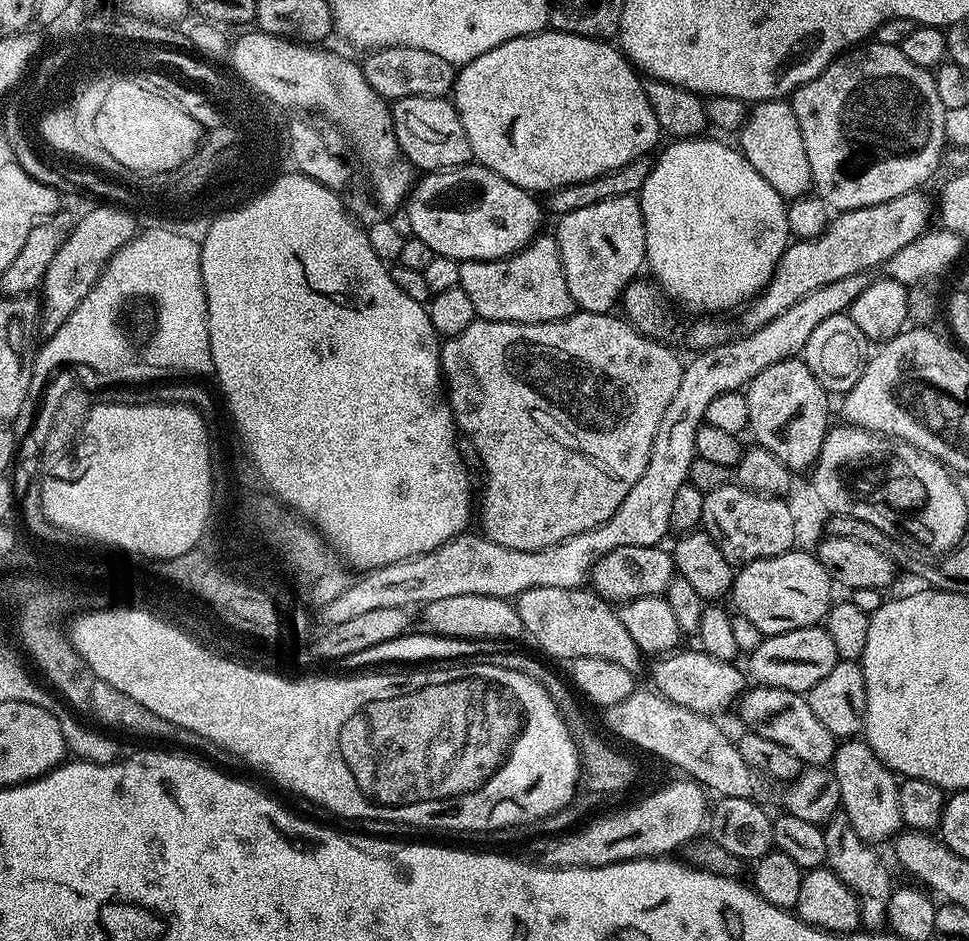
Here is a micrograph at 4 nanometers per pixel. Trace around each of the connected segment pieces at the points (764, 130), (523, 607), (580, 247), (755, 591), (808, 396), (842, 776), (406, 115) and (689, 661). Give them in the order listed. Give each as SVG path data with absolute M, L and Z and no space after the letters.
M787 99L759 101L749 111L748 121L740 127L738 139L738 151L746 158L746 162L750 162L750 166L754 166L754 170L758 170L758 174L762 174L762 178L766 178L766 182L770 182L770 186L774 186L774 190L783 196L785 201L797 200L799 196L807 196L813 191L810 158L806 158L802 130L798 130L798 118L794 118L794 110Z
M584 586L527 588L515 597L514 607L527 639L532 639L546 655L565 662L578 658L606 658L606 662L614 662L614 666L630 670L632 677L640 676L646 660L645 653L640 651L634 638L630 638L626 626L622 626L619 611L594 590Z
M623 196L594 202L594 206L570 210L555 223L556 245L570 298L574 298L579 311L611 313L646 264L646 226L639 199Z
M793 550L743 565L732 581L730 600L736 603L735 611L750 618L760 633L773 636L811 624L819 625L833 603L832 588L834 584L828 578L828 571L811 551Z
M800 358L774 362L774 366L766 366L766 370L762 370L762 374L758 374L748 383L746 395L750 402L748 432L756 439L753 441L759 447L770 450L770 454L774 454L778 458L778 462L785 464L793 474L807 473L815 464L830 427L830 421L828 421L830 396L824 391L818 378L814 378L814 374L810 374L810 366L806 366L803 359Z
M848 738L837 743L836 752L830 763L832 773L836 776L840 791L840 808L842 815L854 826L858 838L868 841L873 846L880 846L883 840L891 841L901 831L900 811L898 810L898 790L900 785L895 772L891 772L874 754L874 750L863 739Z
M443 96L402 97L391 105L391 110L392 129L400 153L413 169L424 174L442 172L446 168L460 168L472 160L470 138L466 138L466 130L462 130L462 118L458 118L451 99Z
M673 650L657 659L660 661L652 668L651 687L664 699L686 710L701 712L703 716L715 717L717 714L727 713L737 697L745 691L745 673L743 671L740 673L733 661L719 660L702 650L684 651Z

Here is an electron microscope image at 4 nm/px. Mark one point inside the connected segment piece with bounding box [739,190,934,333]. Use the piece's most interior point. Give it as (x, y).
(862, 238)

